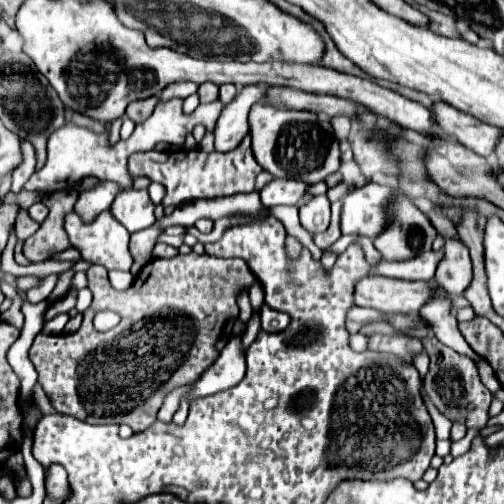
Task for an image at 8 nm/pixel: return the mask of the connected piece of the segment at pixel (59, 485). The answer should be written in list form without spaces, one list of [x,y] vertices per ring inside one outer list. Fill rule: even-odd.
[[[60,464],[50,465],[50,475],[46,479],[46,491],[52,499],[60,499],[68,495],[68,477]]]

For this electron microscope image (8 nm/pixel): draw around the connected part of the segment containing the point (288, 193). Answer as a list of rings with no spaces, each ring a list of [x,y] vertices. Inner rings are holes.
[[[272,179],[260,191],[260,201],[262,201],[264,207],[296,205],[304,197],[306,189],[308,189],[308,185],[304,185],[302,181],[294,181],[294,179]]]

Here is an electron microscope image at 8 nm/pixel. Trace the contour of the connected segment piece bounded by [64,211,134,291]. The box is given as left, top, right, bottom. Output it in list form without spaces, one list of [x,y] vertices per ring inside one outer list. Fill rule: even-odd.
[[[110,211],[100,213],[90,225],[84,225],[76,213],[70,213],[70,215],[66,217],[64,227],[66,227],[66,231],[68,231],[70,243],[72,243],[76,249],[80,249],[84,261],[104,265],[106,269],[120,269],[120,271],[110,271],[110,273],[108,273],[108,275],[110,275],[110,283],[112,283],[114,289],[124,291],[124,289],[128,289],[128,287],[132,285],[134,275],[130,273],[130,268],[133,264],[133,258],[130,251],[128,251],[130,233],[124,229],[122,223],[118,223],[118,221],[110,215]]]

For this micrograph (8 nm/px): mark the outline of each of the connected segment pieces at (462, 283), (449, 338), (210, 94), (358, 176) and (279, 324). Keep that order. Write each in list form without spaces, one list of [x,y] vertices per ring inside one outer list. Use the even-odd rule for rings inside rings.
[[[446,239],[444,259],[436,269],[436,283],[446,293],[462,295],[472,281],[472,263],[468,255],[468,247],[460,241]]]
[[[438,291],[436,297],[430,303],[424,305],[422,317],[432,323],[432,331],[438,337],[438,341],[442,341],[450,349],[454,349],[454,351],[470,357],[474,363],[482,361],[482,357],[478,353],[474,353],[470,349],[470,345],[464,341],[464,337],[460,335],[458,321],[454,317],[454,311],[450,309],[450,301],[446,299],[444,291]]]
[[[202,83],[198,89],[200,103],[212,103],[218,101],[218,87],[214,83]]]
[[[354,160],[342,163],[338,172],[341,173],[342,180],[348,185],[346,194],[349,194],[355,188],[362,187],[367,181],[360,168],[356,167]]]
[[[266,303],[260,309],[260,321],[262,321],[262,329],[268,333],[276,333],[280,329],[284,329],[290,321],[290,317],[282,311],[276,311],[272,307],[268,307]]]

